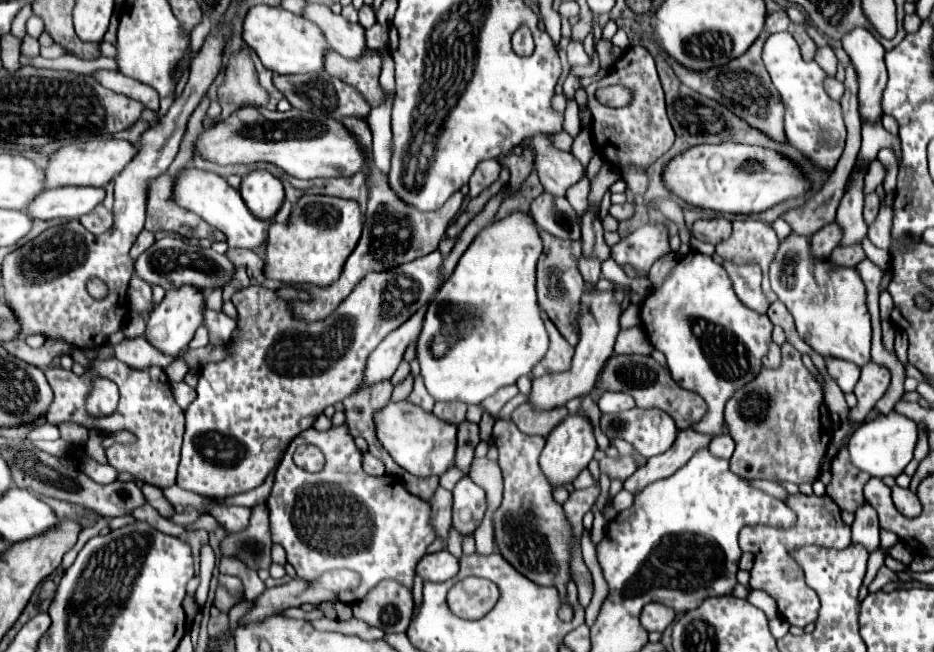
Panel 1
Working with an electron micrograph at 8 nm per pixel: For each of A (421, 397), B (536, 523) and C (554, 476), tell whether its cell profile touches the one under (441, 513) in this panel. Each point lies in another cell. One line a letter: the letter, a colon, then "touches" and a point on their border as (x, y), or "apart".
A: apart
B: apart
C: apart

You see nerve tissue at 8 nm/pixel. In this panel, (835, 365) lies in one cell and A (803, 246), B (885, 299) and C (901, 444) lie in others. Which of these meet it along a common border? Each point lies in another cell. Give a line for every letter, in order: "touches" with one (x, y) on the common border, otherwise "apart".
A: touches (843, 359)
B: apart
C: apart

